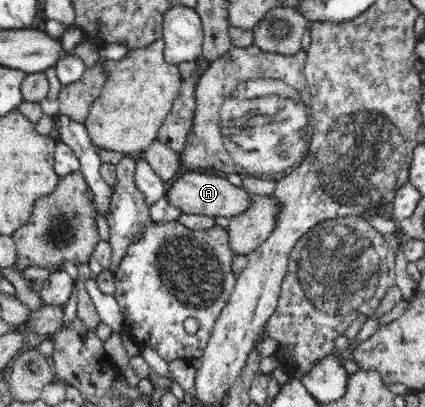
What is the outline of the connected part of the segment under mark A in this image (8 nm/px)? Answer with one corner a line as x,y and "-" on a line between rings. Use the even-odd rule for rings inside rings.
190,170
172,182
172,186
164,192
164,199
184,214
233,217
248,208
248,193
243,187
233,186
220,173

